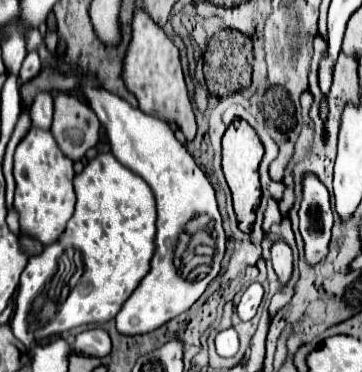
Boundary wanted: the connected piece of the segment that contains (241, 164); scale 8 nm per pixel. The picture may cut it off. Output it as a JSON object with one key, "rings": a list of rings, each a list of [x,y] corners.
{"rings":[[[234,119],[232,125],[226,129],[224,139],[222,139],[222,169],[226,175],[226,181],[232,189],[232,199],[234,199],[234,211],[240,223],[240,229],[244,233],[252,231],[254,219],[256,219],[256,209],[260,205],[260,175],[258,175],[258,165],[264,155],[264,145],[256,131],[244,121],[244,119]]]}

